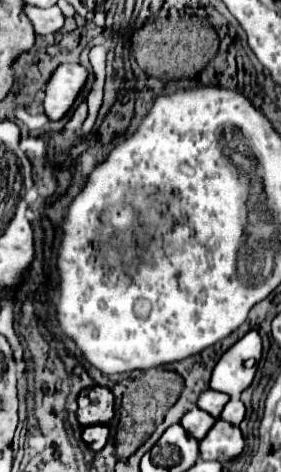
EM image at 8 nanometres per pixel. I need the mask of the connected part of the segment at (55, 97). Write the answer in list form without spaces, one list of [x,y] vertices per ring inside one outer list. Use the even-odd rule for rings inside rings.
[[[80,64],[58,66],[46,88],[46,98],[44,98],[46,116],[50,120],[64,118],[68,110],[74,106],[74,100],[78,98],[86,80],[88,80],[88,70],[84,66]]]

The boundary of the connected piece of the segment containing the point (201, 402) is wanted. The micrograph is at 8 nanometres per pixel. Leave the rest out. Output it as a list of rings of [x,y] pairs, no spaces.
[[[206,390],[206,392],[202,392],[200,398],[198,398],[198,408],[206,410],[206,412],[212,414],[214,418],[218,418],[220,412],[222,412],[222,408],[224,408],[224,404],[226,404],[228,400],[230,400],[228,394],[220,394],[220,392],[216,392],[216,390]]]

